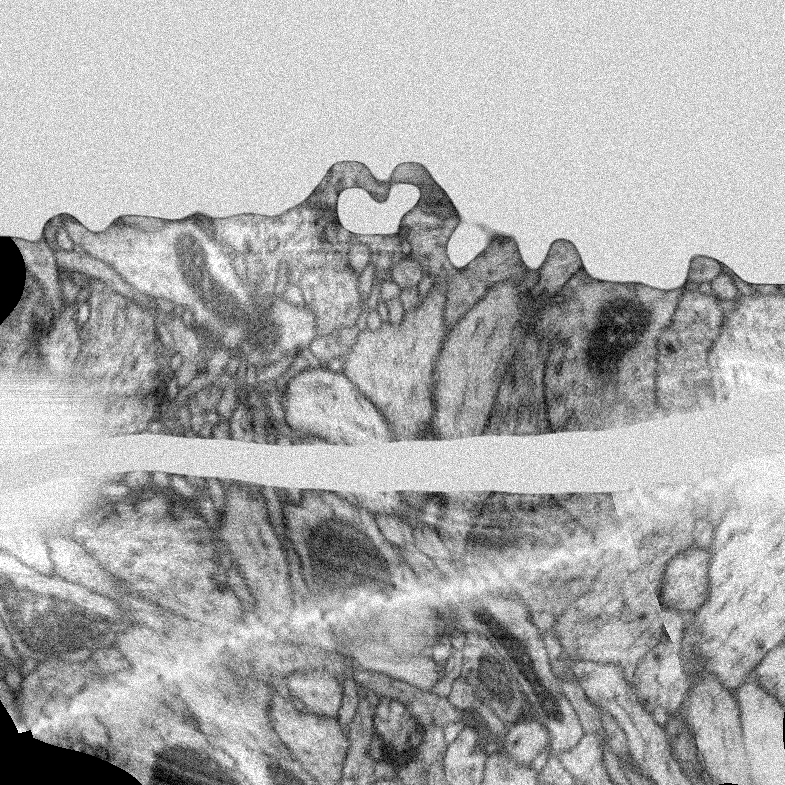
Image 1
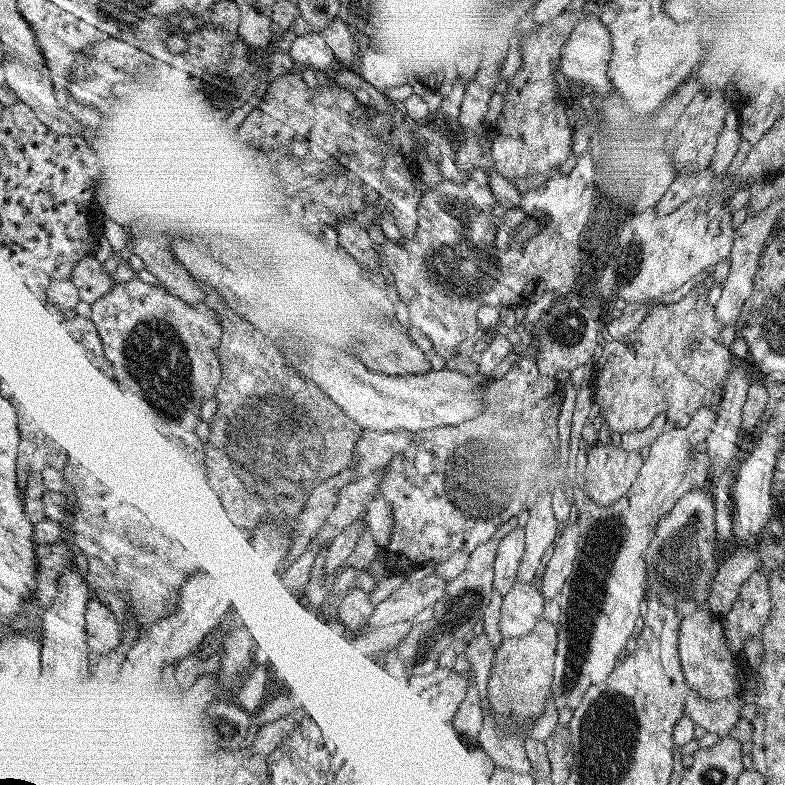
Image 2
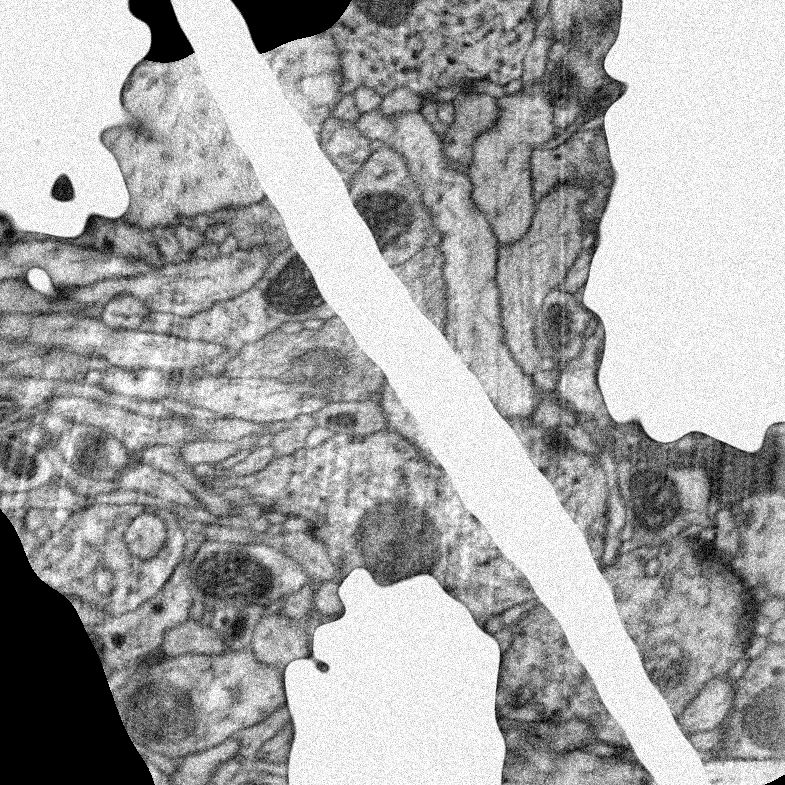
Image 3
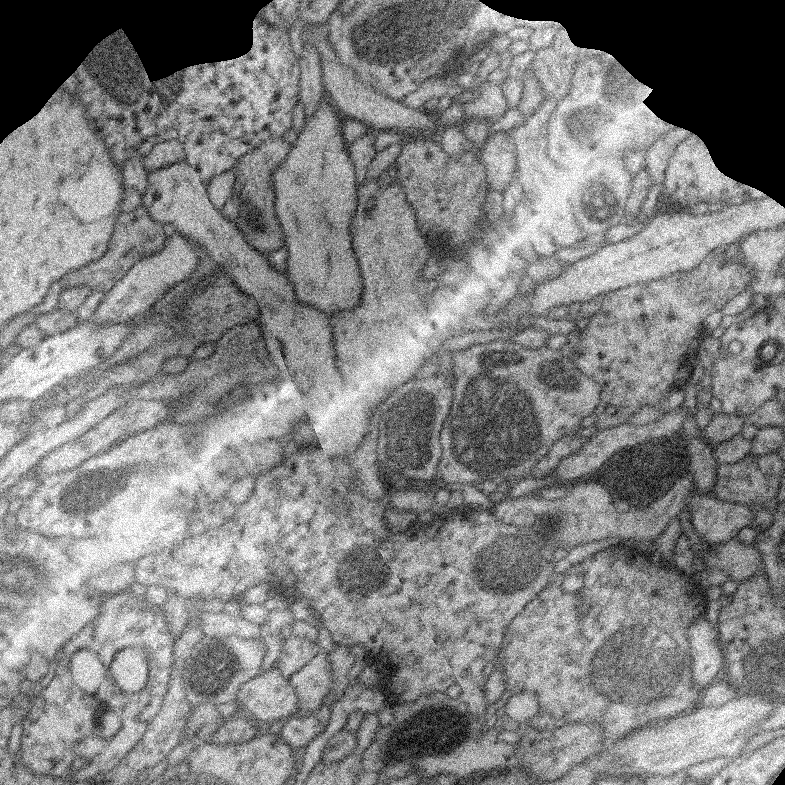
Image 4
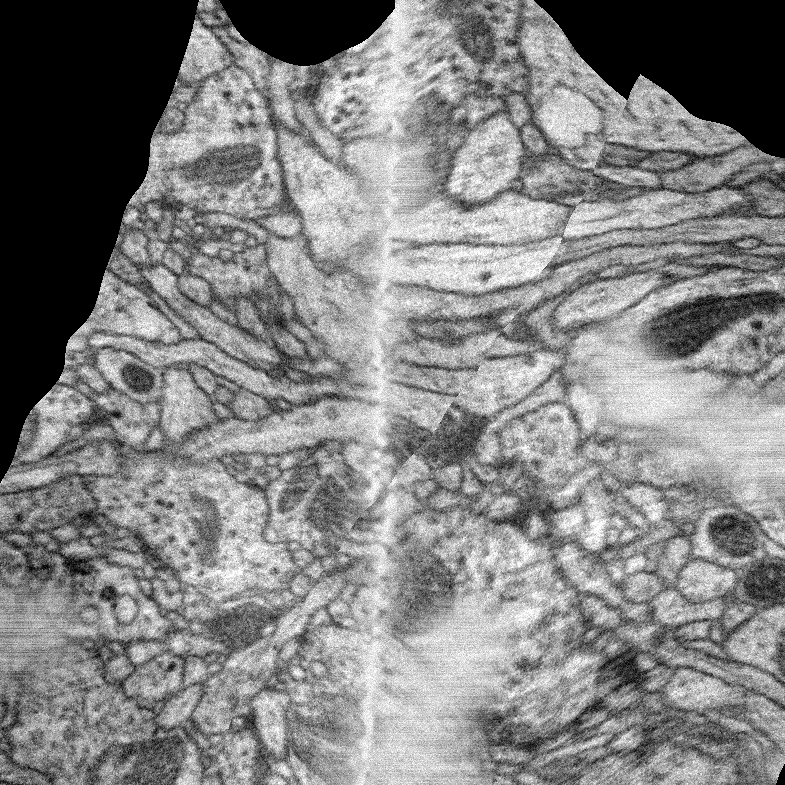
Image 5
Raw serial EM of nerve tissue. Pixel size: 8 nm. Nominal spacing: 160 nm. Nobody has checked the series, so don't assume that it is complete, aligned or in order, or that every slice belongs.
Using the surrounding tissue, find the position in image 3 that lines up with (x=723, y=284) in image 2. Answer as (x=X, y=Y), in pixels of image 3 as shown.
(x=774, y=629)

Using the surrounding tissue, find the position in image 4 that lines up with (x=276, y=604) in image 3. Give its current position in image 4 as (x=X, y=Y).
(x=269, y=681)

